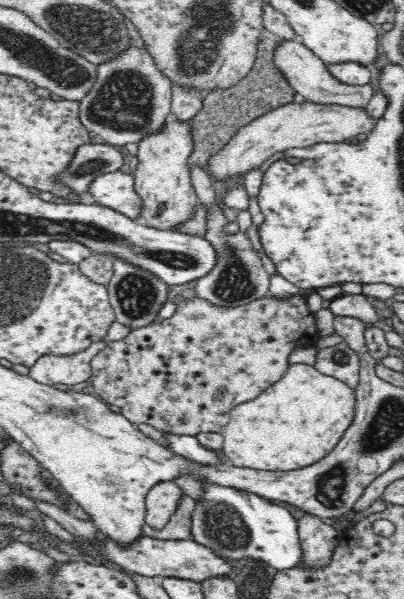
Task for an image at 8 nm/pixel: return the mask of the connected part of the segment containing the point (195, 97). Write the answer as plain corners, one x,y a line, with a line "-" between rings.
180,82
172,83
171,92
171,114
183,121
191,121
199,113
207,95
198,86

